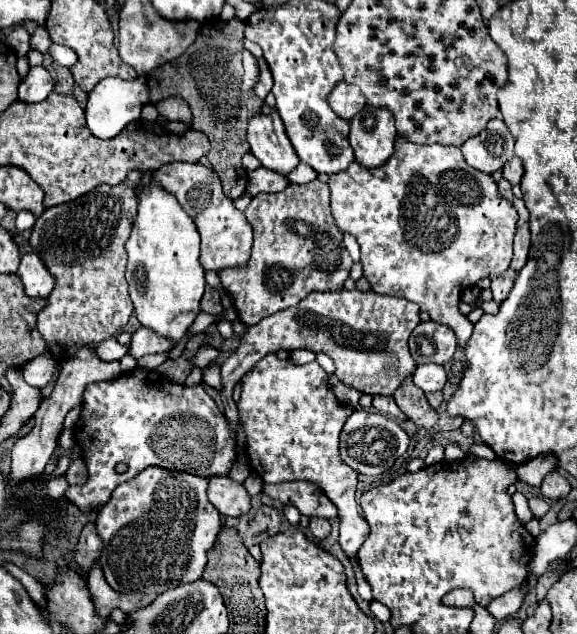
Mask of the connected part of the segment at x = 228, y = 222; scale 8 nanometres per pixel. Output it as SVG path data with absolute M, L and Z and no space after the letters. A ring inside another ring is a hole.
M169 163L155 171L155 181L171 191L181 207L191 215L201 235L201 265L211 271L221 271L225 267L239 267L249 261L251 253L251 225L241 211L233 207L233 201L223 195L221 181L215 171L201 163Z

